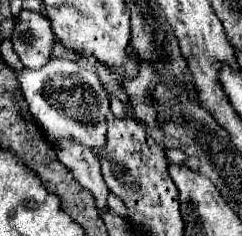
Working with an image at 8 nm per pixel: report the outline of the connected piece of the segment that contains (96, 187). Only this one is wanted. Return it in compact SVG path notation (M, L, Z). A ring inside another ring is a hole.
M60 140L56 154L58 154L58 160L74 174L74 178L86 190L90 190L94 194L98 210L108 210L106 208L108 188L106 188L102 172L100 172L98 156L90 148L78 146L78 142L70 142L70 140Z

